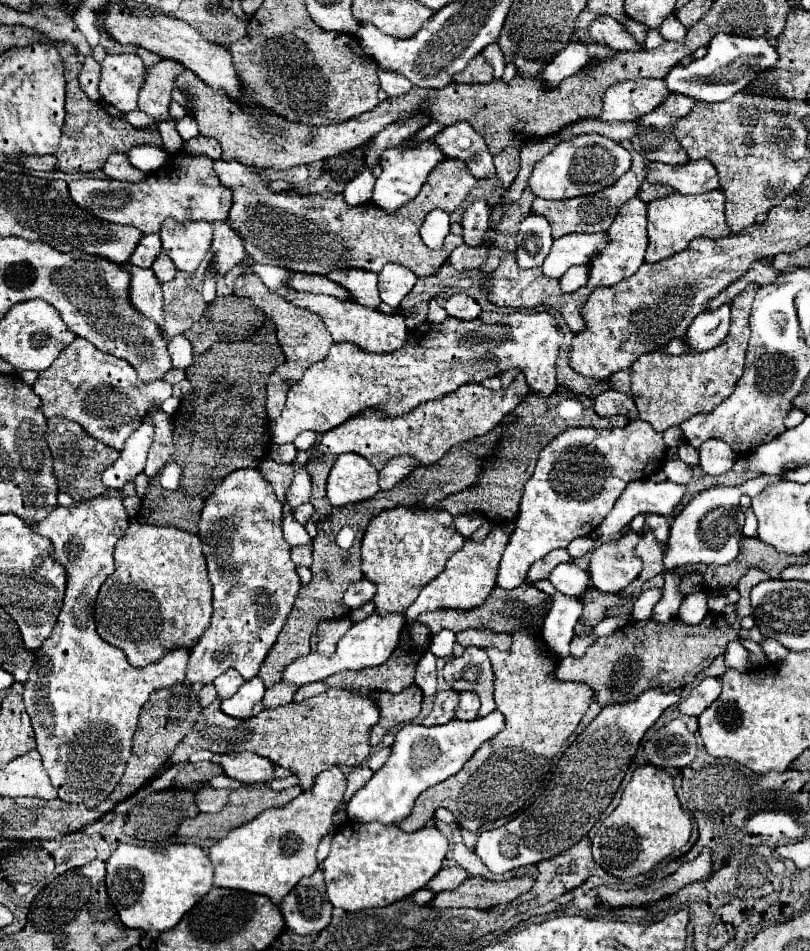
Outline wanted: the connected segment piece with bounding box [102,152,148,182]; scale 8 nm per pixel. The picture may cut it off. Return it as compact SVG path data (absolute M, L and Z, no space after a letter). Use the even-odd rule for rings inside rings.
M112 154L106 164L104 164L104 174L112 180L128 180L128 182L140 182L144 180L148 174L140 172L140 170L134 170L130 164L128 164L128 158L126 154Z

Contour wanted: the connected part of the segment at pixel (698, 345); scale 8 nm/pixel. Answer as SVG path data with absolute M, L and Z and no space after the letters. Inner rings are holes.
M724 304L718 310L706 310L694 318L684 336L684 344L694 352L706 352L716 348L728 334L730 306Z

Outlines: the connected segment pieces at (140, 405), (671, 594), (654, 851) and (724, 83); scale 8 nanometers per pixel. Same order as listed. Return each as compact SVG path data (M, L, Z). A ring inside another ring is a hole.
M76 338L70 346L66 346L64 354L60 354L50 370L38 374L32 390L40 396L46 418L64 416L78 422L90 436L116 450L122 450L128 436L140 426L142 416L146 416L152 408L152 398L166 400L172 396L172 384L158 380L142 386L136 370L128 362L96 350L96 346L84 338Z
M716 484L706 488L704 492L696 494L684 508L674 516L674 522L670 526L670 540L664 554L664 596L654 606L652 618L658 622L668 622L678 614L678 608L682 604L684 594L678 592L680 576L676 574L676 568L698 564L698 562L714 562L714 564L730 564L738 556L738 544L742 538L742 526L744 526L744 512L738 506L738 500L742 496L740 486L724 486Z
M652 764L638 766L624 788L618 808L602 822L592 838L592 854L608 874L632 878L650 872L660 860L680 850L690 838L690 828L692 820L678 802L672 776Z
M716 34L708 46L708 52L700 60L692 60L690 64L674 66L664 82L670 94L680 94L692 98L696 102L724 102L734 94L742 92L750 80L754 80L760 72L768 70L778 62L776 48L766 38L746 38L732 34Z

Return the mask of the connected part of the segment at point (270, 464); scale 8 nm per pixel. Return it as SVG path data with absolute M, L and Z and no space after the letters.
M264 458L260 462L260 472L274 486L274 492L280 498L280 502L284 502L286 490L290 488L290 482L292 482L292 476L294 476L292 464L278 464L278 462L270 460L270 458Z

